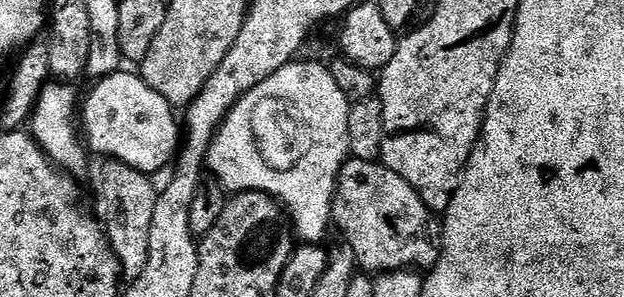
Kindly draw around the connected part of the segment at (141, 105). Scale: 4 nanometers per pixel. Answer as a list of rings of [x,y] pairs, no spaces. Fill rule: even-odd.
[[[118,71],[116,73],[104,74],[93,85],[93,90],[89,94],[84,94],[83,104],[79,109],[79,125],[83,130],[83,141],[90,150],[93,149],[101,156],[101,159],[112,159],[127,163],[127,167],[135,167],[135,171],[157,175],[157,172],[168,166],[176,158],[179,152],[179,117],[175,114],[174,106],[159,95],[148,85],[145,80],[136,72],[125,73]]]

